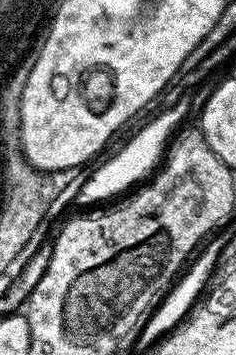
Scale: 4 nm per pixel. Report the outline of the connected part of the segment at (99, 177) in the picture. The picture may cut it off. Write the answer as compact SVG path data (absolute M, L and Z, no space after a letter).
M186 98L169 104L156 119L149 120L112 159L105 160L95 172L92 170L88 174L85 185L81 185L77 193L75 203L81 205L80 208L91 209L138 188L160 166L177 128L184 122L182 119L186 115L189 115L189 103Z

